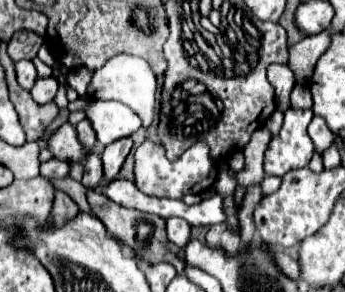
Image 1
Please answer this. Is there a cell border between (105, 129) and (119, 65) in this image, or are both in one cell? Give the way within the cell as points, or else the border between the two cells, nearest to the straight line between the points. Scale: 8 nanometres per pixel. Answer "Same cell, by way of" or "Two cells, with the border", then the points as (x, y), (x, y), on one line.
Two cells, with the border (87, 97), (122, 102), (122, 104), (125, 104), (126, 106), (128, 106), (128, 108), (131, 108), (141, 118), (143, 126)

